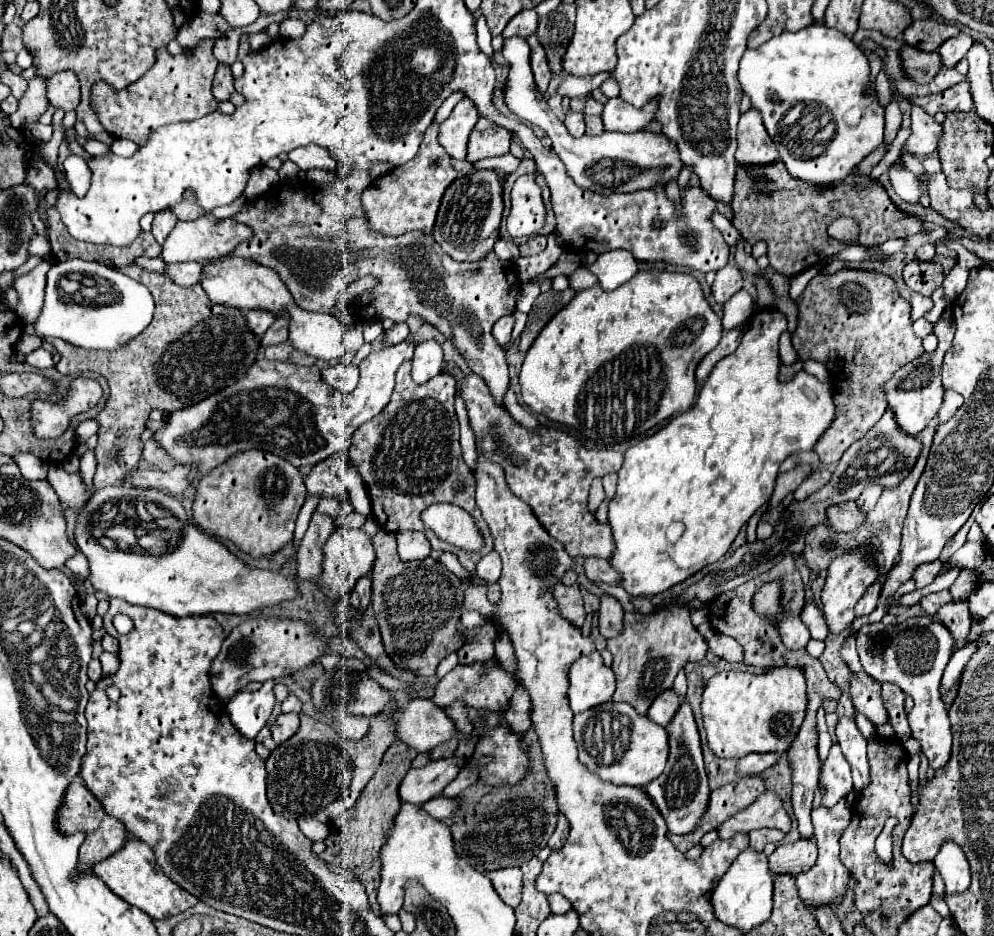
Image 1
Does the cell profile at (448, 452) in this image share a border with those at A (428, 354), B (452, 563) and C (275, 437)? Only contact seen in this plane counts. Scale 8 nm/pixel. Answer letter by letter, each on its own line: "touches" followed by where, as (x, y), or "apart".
A: touches (426, 381)
B: touches (457, 559)
C: touches (385, 404)

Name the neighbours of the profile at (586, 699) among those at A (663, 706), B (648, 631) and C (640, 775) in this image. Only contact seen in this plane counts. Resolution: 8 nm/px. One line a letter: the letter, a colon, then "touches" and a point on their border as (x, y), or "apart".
A: apart
B: touches (615, 681)
C: touches (593, 706)

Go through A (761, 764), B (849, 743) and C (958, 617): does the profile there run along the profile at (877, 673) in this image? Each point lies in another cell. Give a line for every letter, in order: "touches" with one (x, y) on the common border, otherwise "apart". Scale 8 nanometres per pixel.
A: apart
B: apart
C: touches (948, 630)

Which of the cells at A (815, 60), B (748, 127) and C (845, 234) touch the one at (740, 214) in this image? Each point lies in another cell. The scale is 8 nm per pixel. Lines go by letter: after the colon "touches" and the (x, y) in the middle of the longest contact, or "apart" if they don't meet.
A: touches (810, 181)
B: touches (758, 164)
C: touches (842, 239)

